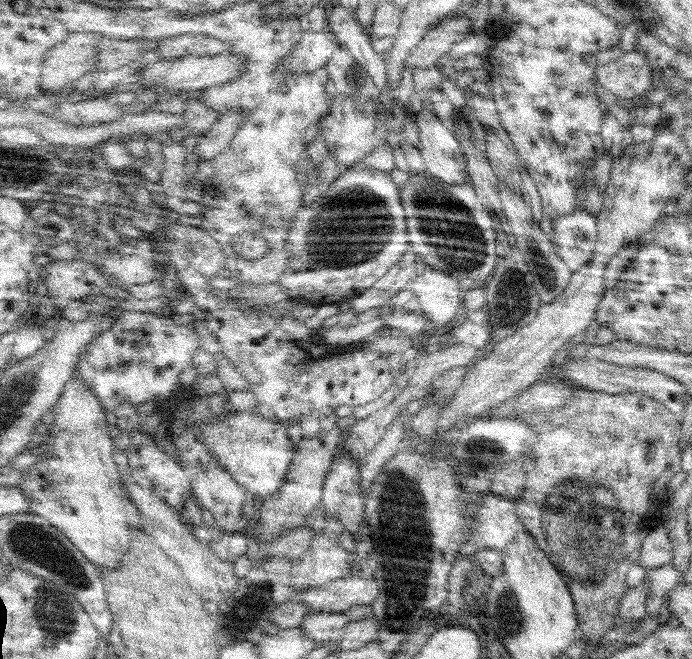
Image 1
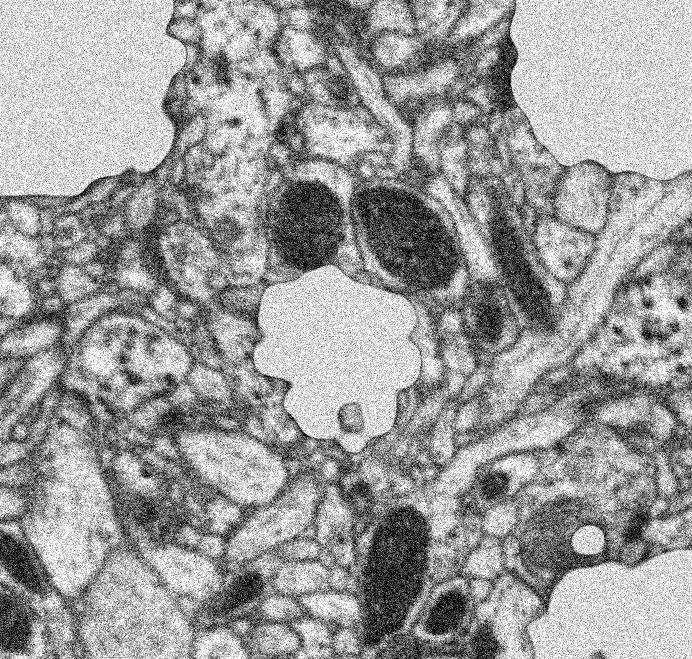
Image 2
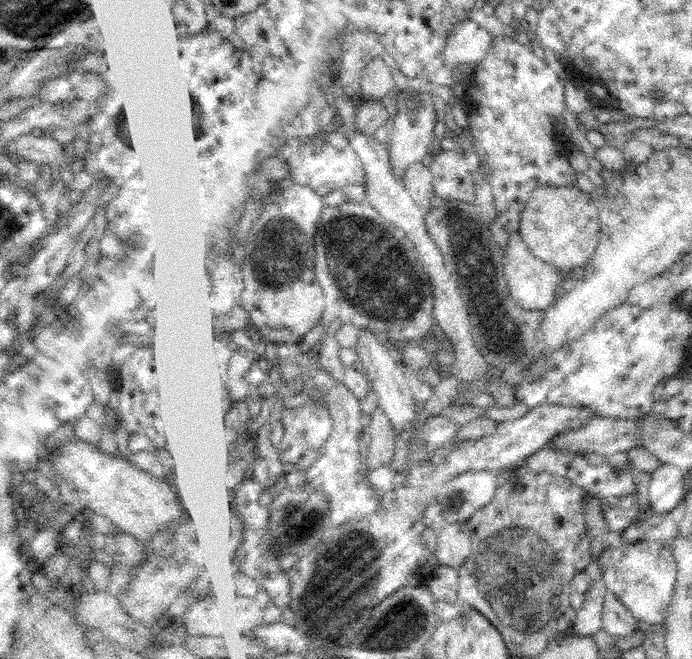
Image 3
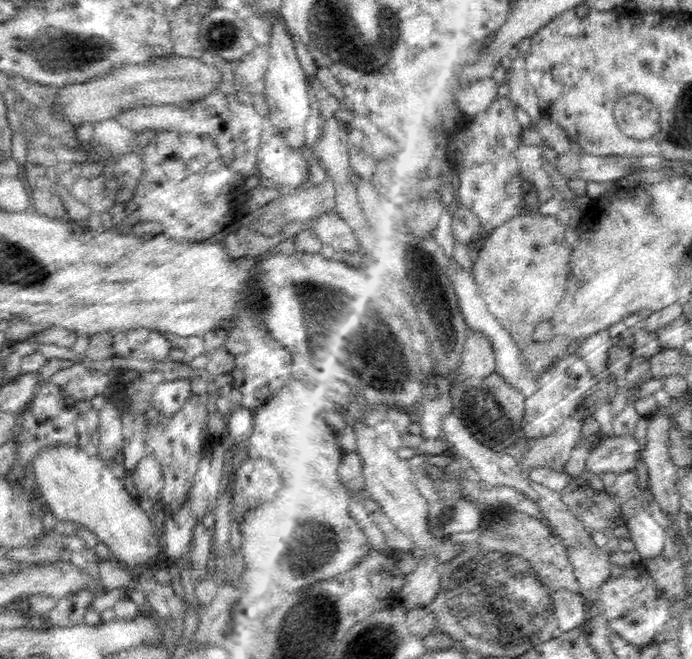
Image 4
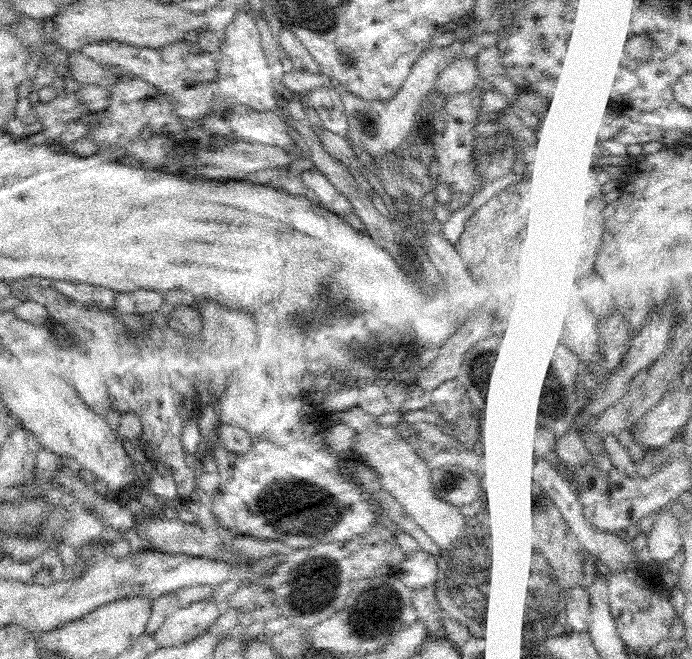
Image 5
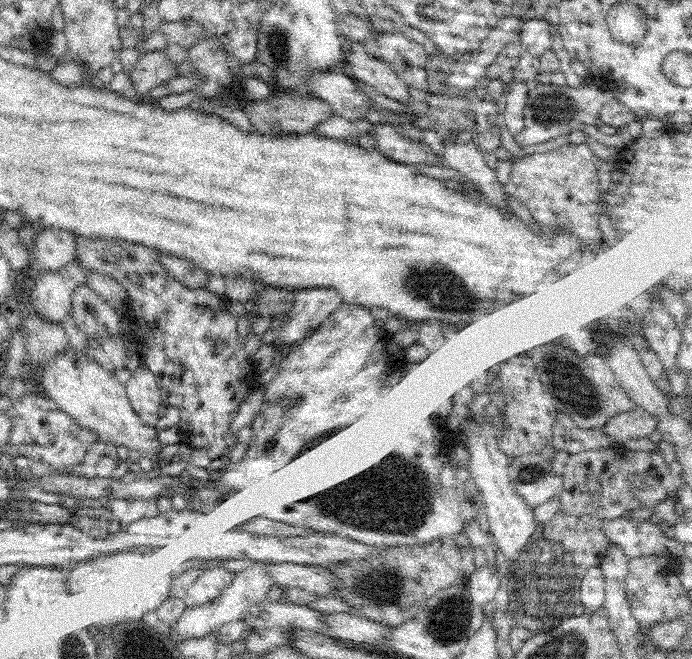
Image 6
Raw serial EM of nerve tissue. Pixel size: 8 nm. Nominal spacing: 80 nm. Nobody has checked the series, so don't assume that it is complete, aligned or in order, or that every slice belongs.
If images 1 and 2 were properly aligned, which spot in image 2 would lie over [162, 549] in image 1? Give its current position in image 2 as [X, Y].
[134, 553]

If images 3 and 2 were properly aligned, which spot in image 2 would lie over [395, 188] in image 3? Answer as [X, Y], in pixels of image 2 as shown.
[425, 160]

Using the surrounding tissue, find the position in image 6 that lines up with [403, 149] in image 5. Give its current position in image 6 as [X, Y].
[472, 97]

